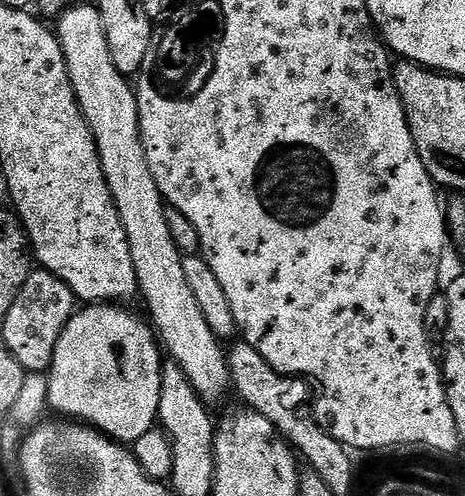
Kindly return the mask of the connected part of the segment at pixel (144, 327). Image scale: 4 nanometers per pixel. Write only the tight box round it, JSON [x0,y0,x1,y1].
[47,303,165,445]

